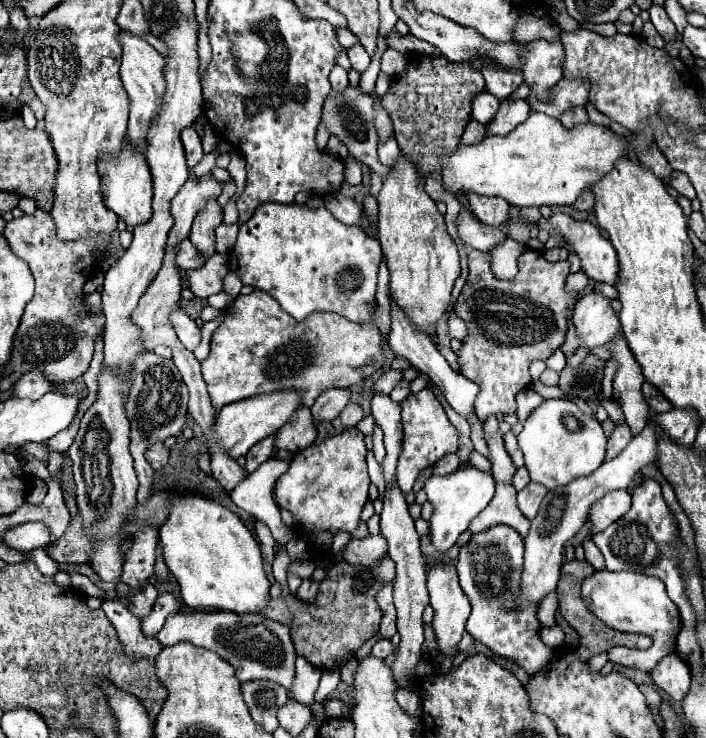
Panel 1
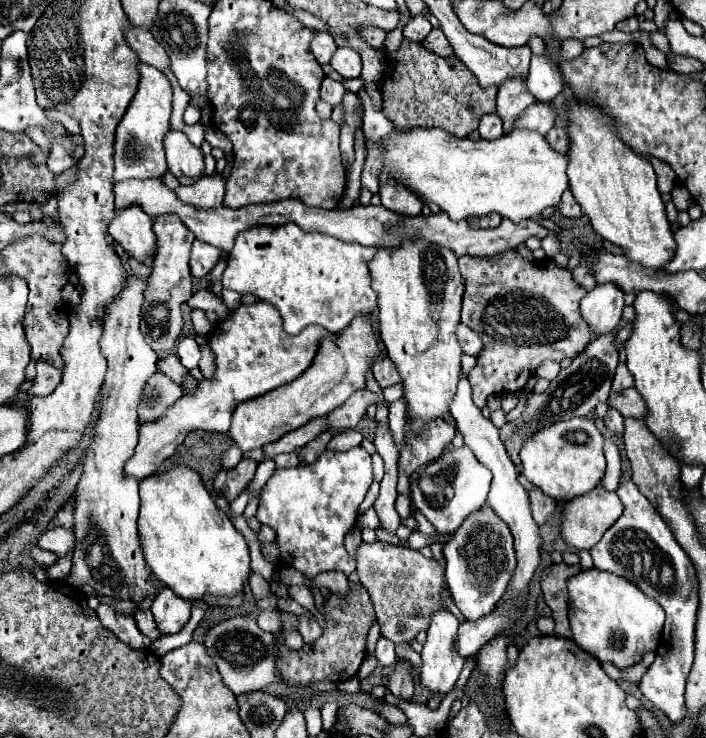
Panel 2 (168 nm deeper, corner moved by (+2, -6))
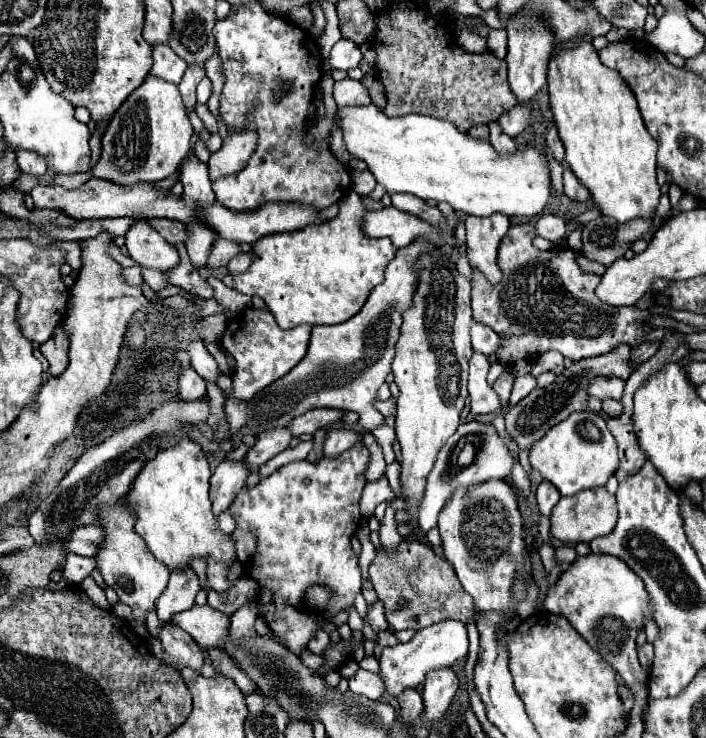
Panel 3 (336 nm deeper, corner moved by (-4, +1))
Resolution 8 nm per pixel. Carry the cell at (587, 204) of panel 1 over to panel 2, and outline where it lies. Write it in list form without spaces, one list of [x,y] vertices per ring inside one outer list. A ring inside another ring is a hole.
[[[566,190],[564,194],[562,194],[562,202],[560,202],[560,214],[562,216],[570,216],[570,218],[578,218],[580,214],[582,214],[582,210],[580,210],[580,204],[576,202],[576,198],[572,196],[572,192],[570,190]]]

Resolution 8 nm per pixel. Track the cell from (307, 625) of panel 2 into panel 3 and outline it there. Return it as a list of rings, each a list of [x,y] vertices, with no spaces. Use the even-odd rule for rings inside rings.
[[[318,629],[318,631],[310,637],[310,641],[308,641],[308,649],[310,649],[312,653],[322,655],[322,653],[324,653],[324,649],[328,647],[328,643],[330,643],[328,633],[326,633],[326,631],[322,631],[322,629]]]

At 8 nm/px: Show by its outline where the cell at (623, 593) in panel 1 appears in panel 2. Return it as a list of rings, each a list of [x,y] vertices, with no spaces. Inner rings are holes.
[[[590,568],[572,576],[566,588],[568,588],[568,620],[572,638],[582,650],[590,652],[596,660],[610,662],[622,670],[634,666],[644,656],[644,652],[658,648],[660,632],[664,626],[664,610],[660,604],[656,604],[656,600],[644,596],[644,592],[636,584],[630,584],[626,578],[614,576],[610,572]]]

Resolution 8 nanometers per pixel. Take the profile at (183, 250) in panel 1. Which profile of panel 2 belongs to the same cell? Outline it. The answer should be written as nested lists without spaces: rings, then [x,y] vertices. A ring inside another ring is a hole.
[[[194,240],[192,244],[192,258],[190,258],[190,268],[192,268],[192,276],[194,278],[202,278],[206,274],[210,274],[210,270],[216,266],[216,262],[220,260],[220,248],[214,248],[206,242]]]

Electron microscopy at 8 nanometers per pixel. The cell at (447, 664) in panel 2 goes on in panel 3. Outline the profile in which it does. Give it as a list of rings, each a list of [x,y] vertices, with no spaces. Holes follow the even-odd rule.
[[[440,667],[426,675],[422,697],[424,697],[424,715],[430,721],[440,721],[454,693],[458,691],[458,677],[452,667]]]

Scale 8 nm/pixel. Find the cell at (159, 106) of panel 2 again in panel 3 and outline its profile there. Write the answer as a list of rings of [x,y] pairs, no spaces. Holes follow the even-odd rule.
[[[148,75],[108,123],[102,137],[102,155],[92,175],[118,185],[132,185],[138,181],[156,183],[178,171],[180,161],[192,149],[192,135],[194,129],[182,105],[178,87],[170,81],[160,81],[160,77]]]

